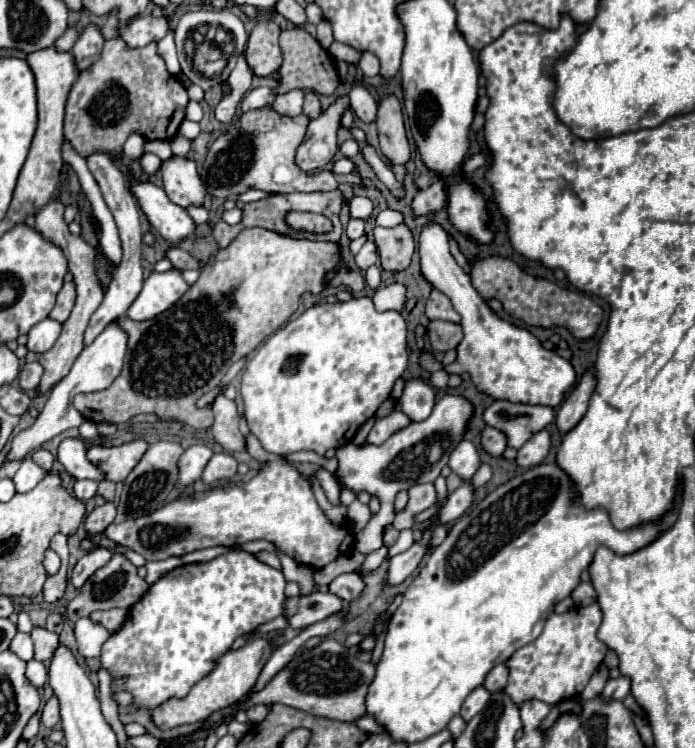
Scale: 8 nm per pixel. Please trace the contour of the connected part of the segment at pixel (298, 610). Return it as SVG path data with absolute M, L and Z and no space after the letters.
M314 591L308 597L290 597L286 599L284 615L290 619L290 627L304 629L316 621L322 621L344 607L344 599L332 593Z

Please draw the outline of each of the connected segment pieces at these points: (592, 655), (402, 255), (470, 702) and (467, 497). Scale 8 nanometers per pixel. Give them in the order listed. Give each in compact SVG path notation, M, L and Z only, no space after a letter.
M592 603L588 607L574 607L572 611L562 615L552 613L540 637L518 649L508 659L510 677L504 691L512 695L512 701L516 705L532 697L548 705L554 705L574 695L580 695L608 651L606 643L602 643L596 637L600 623L602 623L602 611L598 603Z
M406 223L396 227L376 227L374 229L374 243L378 247L380 263L384 271L404 271L410 265L414 253L414 239L412 231Z
M476 687L468 697L466 697L466 701L464 701L464 705L462 705L462 711L460 711L460 717L464 719L464 721L470 721L476 713L480 713L480 709L486 705L486 701L490 699L490 693L486 691L486 687Z
M462 483L456 491L452 491L448 495L448 503L444 505L444 509L440 511L440 517L438 517L438 523L436 525L446 525L450 521L456 521L458 517L464 515L464 511L470 507L472 503L472 495L474 495L474 489L470 483Z

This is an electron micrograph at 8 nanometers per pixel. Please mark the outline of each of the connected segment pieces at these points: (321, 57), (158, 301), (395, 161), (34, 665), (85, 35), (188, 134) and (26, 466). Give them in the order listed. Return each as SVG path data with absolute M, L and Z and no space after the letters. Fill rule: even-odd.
M302 27L286 29L280 33L280 49L284 55L284 63L280 67L280 83L272 91L276 95L288 93L292 89L304 89L304 91L314 91L318 95L332 95L334 89L340 85L336 61L330 57L326 49Z
M170 269L164 273L152 271L144 279L144 287L136 301L128 309L128 317L134 321L146 321L156 317L158 313L166 311L188 291L188 283L182 279L182 273L178 269Z
M384 97L378 105L376 127L380 135L380 149L392 165L406 165L410 159L410 143L406 139L402 107L396 97Z
M36 659L28 661L26 675L28 675L28 679L32 679L32 683L34 683L36 687L42 687L42 685L46 683L46 679L48 679L48 671L46 671L44 663L40 663L40 661L36 661Z
M94 23L86 25L84 31L80 33L78 41L72 47L78 69L88 69L92 63L96 63L96 59L102 53L102 45L104 45L104 37L100 33L100 27Z
M184 120L184 121L181 123L181 125L179 127L179 133L181 133L183 136L185 136L190 141L192 141L201 132L200 125L199 125L199 123L191 122L191 121L188 121L188 120ZM184 121L186 121L185 133L184 133Z
M30 457L22 461L22 467L16 471L14 475L14 485L18 493L24 493L24 487L36 487L36 483L40 483L40 479L44 479L46 471L42 467L38 467Z

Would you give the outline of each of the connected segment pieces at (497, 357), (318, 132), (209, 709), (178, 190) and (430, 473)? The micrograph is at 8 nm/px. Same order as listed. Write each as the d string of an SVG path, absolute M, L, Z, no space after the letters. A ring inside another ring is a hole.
M426 223L420 233L420 265L426 281L450 297L454 309L462 317L464 339L458 345L458 361L444 367L448 375L470 373L476 389L494 399L506 399L510 403L524 405L548 405L558 407L576 385L576 371L570 361L562 359L554 351L542 347L542 343L528 331L510 321L494 315L494 311L484 303L480 293L472 287L466 271L454 261L448 249L446 231L438 223Z
M342 95L328 109L324 109L318 119L310 121L308 133L296 153L296 163L302 171L310 173L332 163L338 147L336 133L340 127L340 119L348 109L350 109L350 97Z
M254 637L244 647L228 651L226 655L220 657L216 671L212 671L212 675L206 675L200 683L196 683L196 687L192 687L192 691L184 699L170 699L168 703L164 703L164 707L156 707L156 711L152 711L154 723L160 729L172 729L178 725L200 723L200 721L206 721L212 713L238 703L238 699L252 689L252 685L256 683L256 679L270 655L272 655L272 645L264 637Z
M172 157L162 163L164 191L180 207L202 205L206 189L198 177L196 163L184 157Z
M444 395L440 401L436 401L428 419L410 423L382 445L356 447L354 443L348 443L336 449L336 457L340 463L336 473L340 481L352 491L368 491L370 495L376 495L380 499L378 515L372 515L368 525L356 535L354 547L360 553L370 555L372 551L382 547L382 531L394 521L394 499L398 491L410 489L416 483L432 483L440 475L442 467L448 463L450 453L464 439L472 413L474 405L466 397Z

